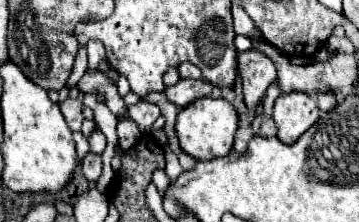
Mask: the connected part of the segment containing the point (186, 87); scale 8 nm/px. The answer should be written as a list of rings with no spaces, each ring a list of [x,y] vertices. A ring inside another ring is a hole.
[[[180,79],[174,87],[164,89],[166,97],[170,103],[174,103],[178,109],[184,109],[186,105],[194,103],[194,99],[210,97],[212,95],[212,85],[204,81],[194,81],[194,79]]]

